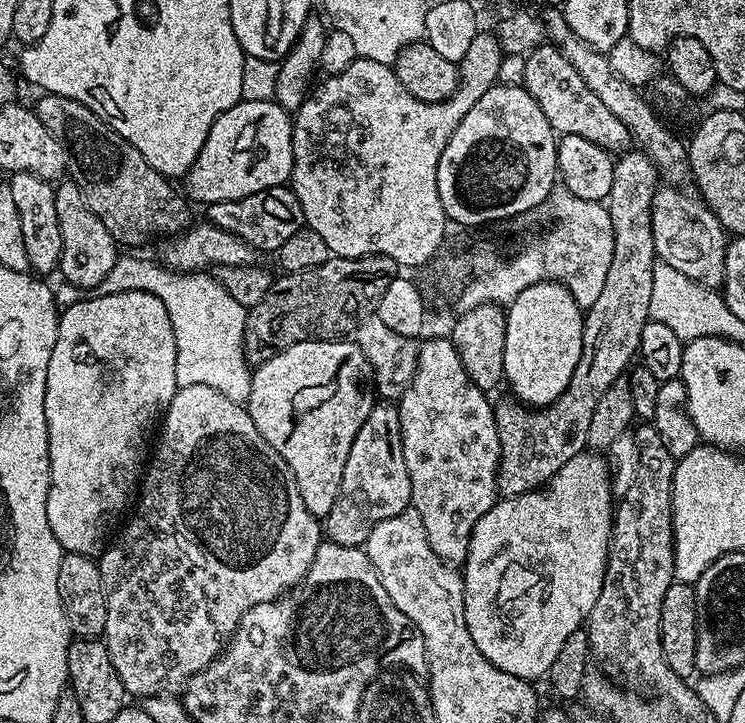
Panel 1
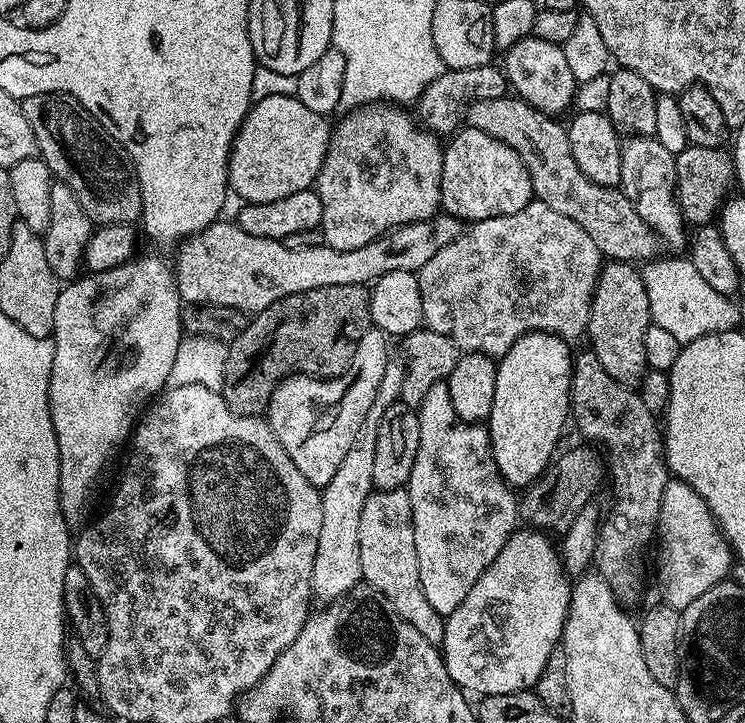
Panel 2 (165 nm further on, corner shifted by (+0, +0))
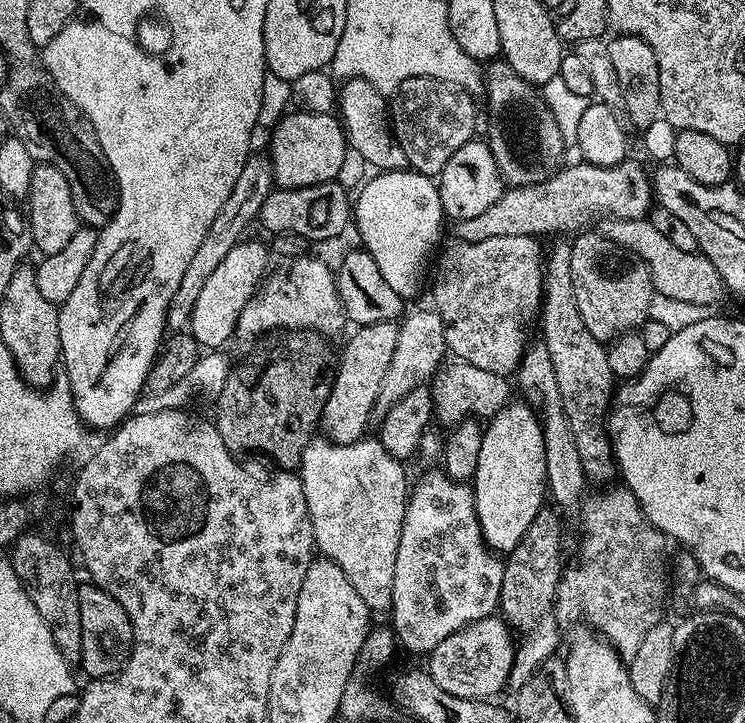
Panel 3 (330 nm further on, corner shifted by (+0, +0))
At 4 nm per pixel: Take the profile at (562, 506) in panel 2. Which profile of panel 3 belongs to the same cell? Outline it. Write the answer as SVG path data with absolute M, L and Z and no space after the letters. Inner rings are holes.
M551 507L541 508L534 522L526 526L522 542L518 542L518 546L514 546L504 560L498 612L509 629L517 633L528 632L547 612L553 611L556 603L560 573L564 568L563 562L560 562L559 519L561 520L561 517Z

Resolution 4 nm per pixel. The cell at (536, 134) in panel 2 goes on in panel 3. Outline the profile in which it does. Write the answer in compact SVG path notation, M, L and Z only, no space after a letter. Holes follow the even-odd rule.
M608 218L603 221L603 224L602 231L605 236L608 236L612 242L618 242L618 246L638 254L638 258L642 258L642 262L646 262L646 266L650 270L653 289L659 295L681 302L694 302L709 306L715 306L723 296L726 296L724 282L713 262L708 261L699 250L687 252L674 246L674 242L670 242L670 238L665 238L652 225L651 219L617 220Z

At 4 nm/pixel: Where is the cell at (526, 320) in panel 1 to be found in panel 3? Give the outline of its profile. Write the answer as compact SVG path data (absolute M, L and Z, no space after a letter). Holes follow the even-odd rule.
M510 402L496 417L487 421L482 450L478 454L478 470L470 481L480 533L484 535L489 549L500 554L511 552L518 542L522 542L526 526L530 526L541 508L545 507L548 491L544 470L546 446L540 418L531 403L523 403Z

